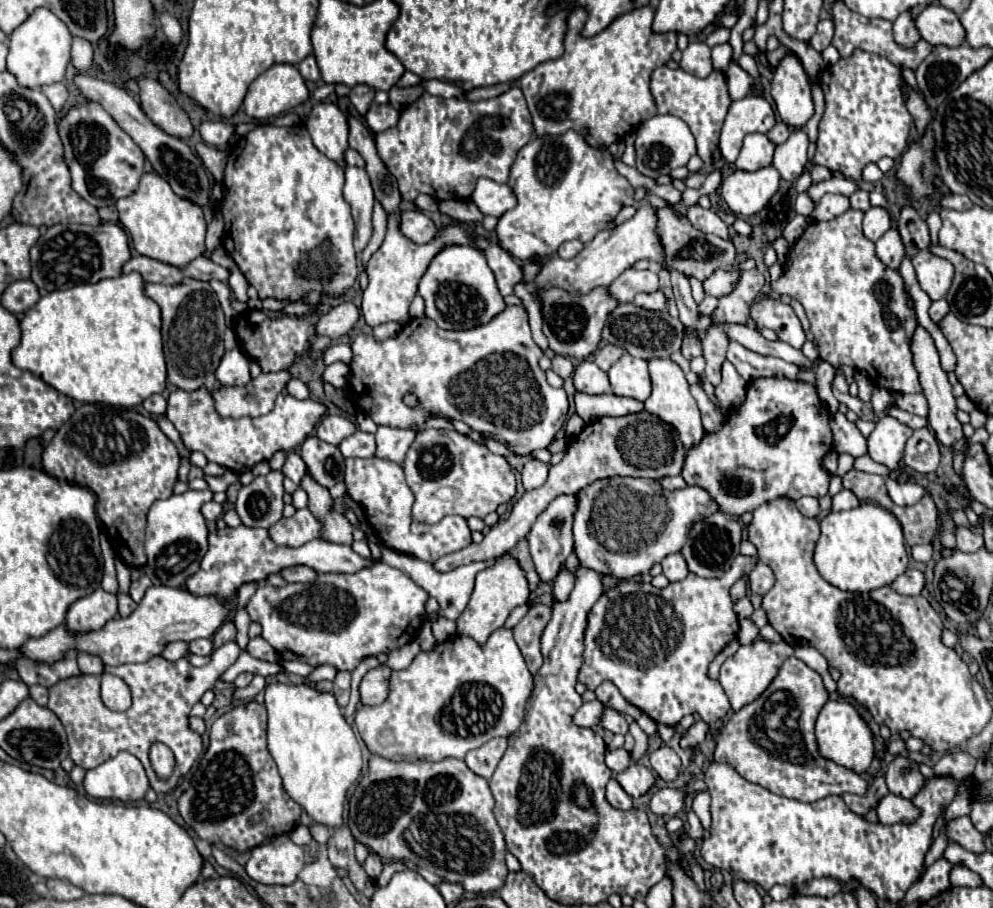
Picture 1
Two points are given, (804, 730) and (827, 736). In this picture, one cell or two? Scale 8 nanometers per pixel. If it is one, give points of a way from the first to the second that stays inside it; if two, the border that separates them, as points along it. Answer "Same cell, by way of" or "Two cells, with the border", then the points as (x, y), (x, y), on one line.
Two cells, with the border (829, 700), (822, 707), (816, 721), (815, 732), (818, 749), (822, 757), (831, 759), (838, 765), (854, 771), (854, 773), (864, 775)

